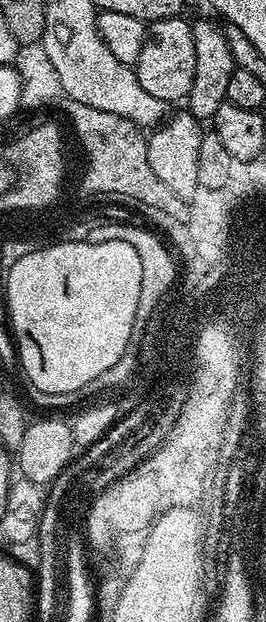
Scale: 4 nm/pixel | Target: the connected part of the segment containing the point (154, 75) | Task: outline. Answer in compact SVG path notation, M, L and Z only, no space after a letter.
M184 17L171 20L159 20L148 27L143 52L135 67L139 84L159 96L166 104L188 99L191 92L191 80L195 80L195 40L192 25Z

